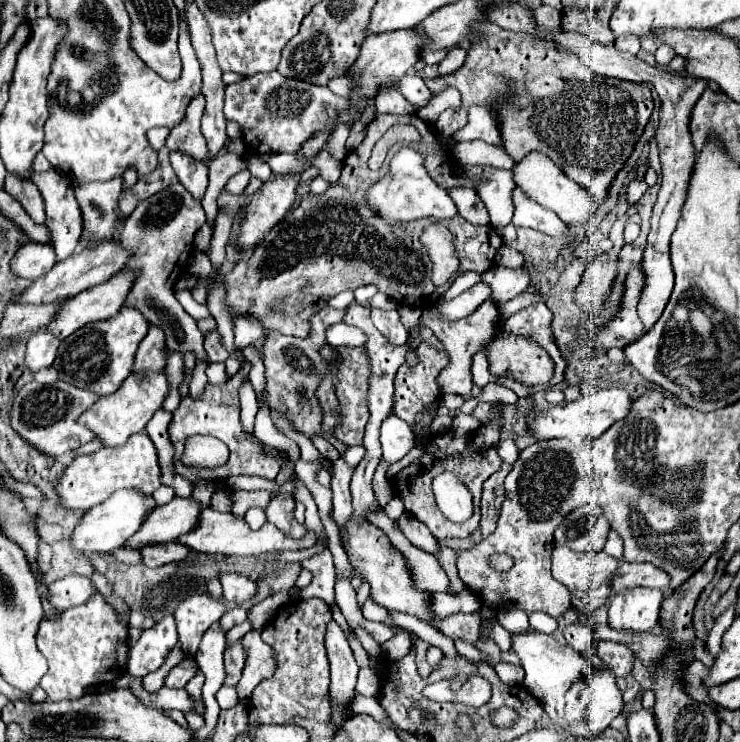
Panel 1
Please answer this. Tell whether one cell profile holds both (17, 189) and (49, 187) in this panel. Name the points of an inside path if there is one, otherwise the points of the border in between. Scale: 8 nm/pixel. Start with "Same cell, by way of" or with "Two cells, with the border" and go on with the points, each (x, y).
Two cells, with the border (31, 180), (32, 183), (34, 183), (34, 185), (40, 190), (40, 193), (42, 194), (45, 203), (45, 224)

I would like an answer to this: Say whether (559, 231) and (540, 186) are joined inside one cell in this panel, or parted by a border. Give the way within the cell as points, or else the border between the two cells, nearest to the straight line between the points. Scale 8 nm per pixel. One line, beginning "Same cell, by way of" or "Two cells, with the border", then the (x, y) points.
Two cells, with the border (517, 186), (520, 186), (527, 193), (527, 196), (530, 196), (536, 203), (556, 213), (569, 227)

